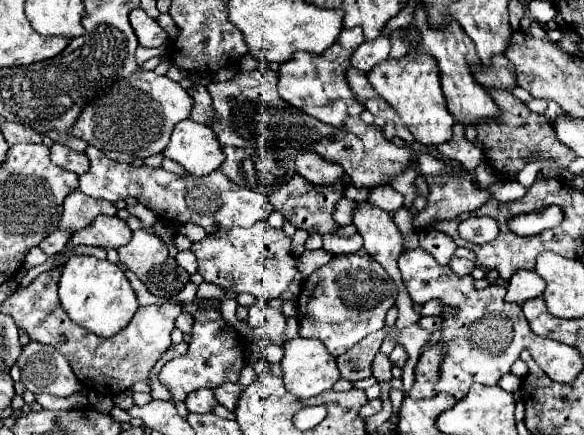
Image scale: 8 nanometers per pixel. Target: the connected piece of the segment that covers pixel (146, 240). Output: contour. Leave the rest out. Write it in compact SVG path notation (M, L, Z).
M136 230L132 234L132 240L120 246L118 254L120 254L120 260L146 284L150 294L154 294L156 298L172 298L190 282L190 274L176 264L176 258L168 254L166 244L158 236L148 234L144 230Z

